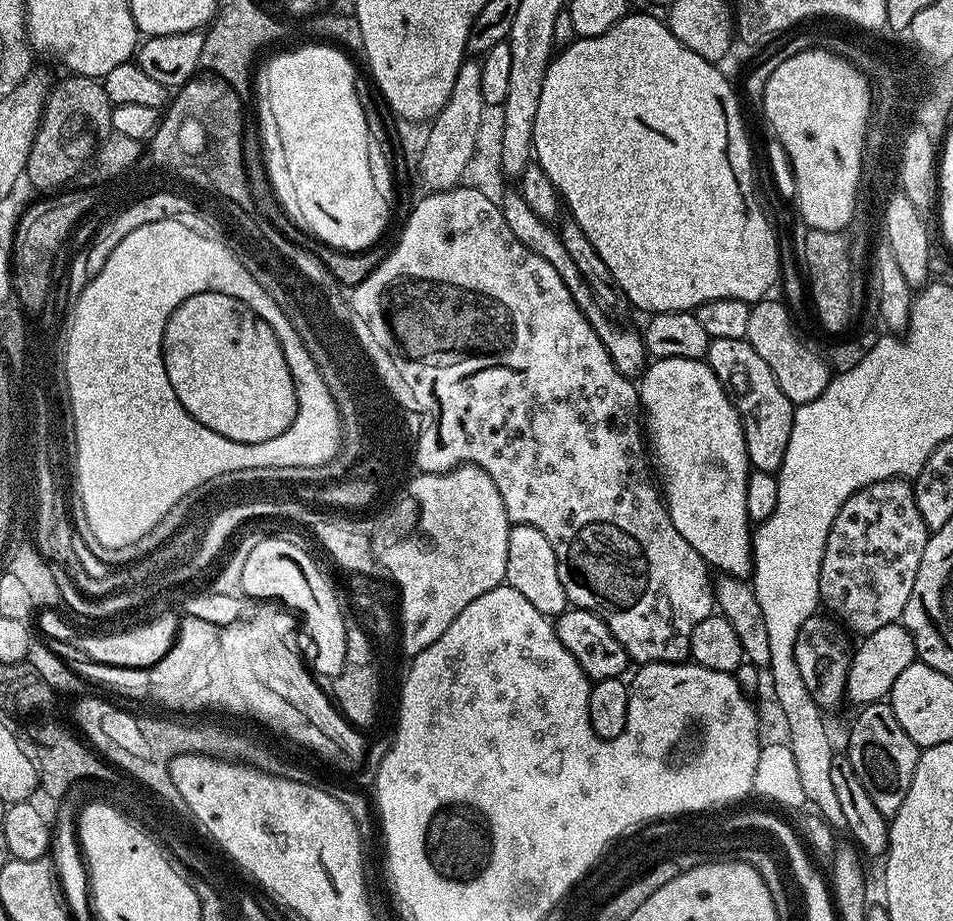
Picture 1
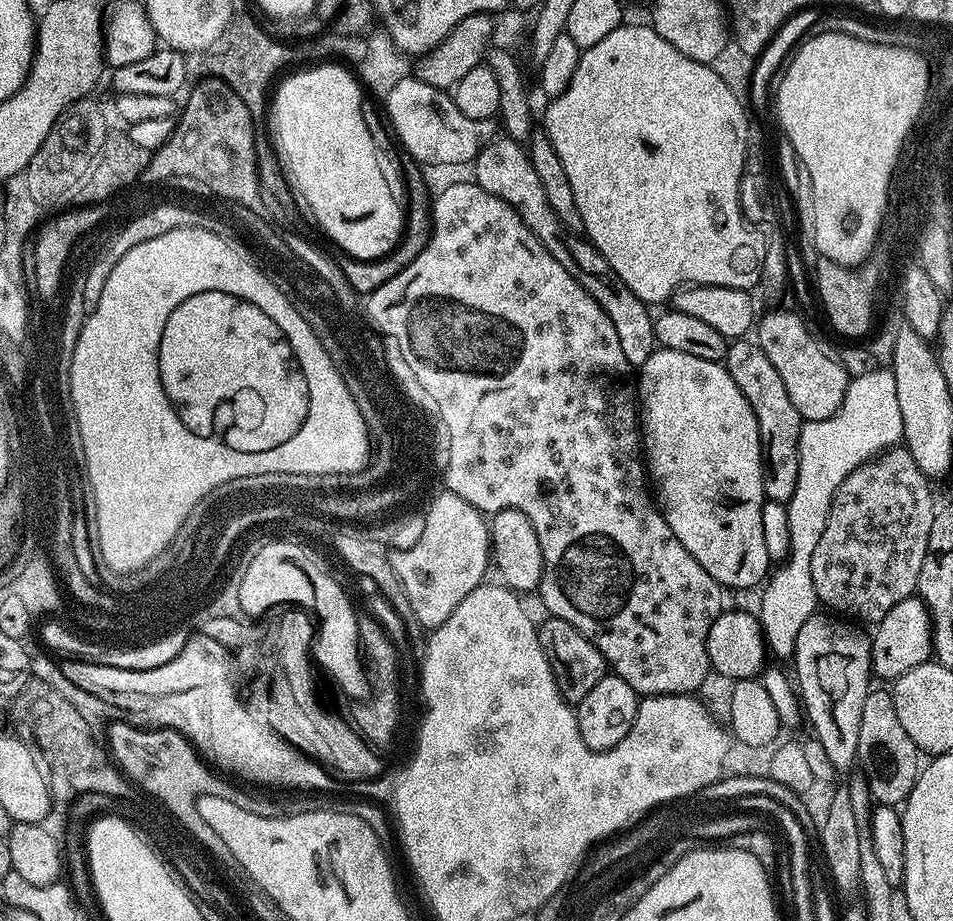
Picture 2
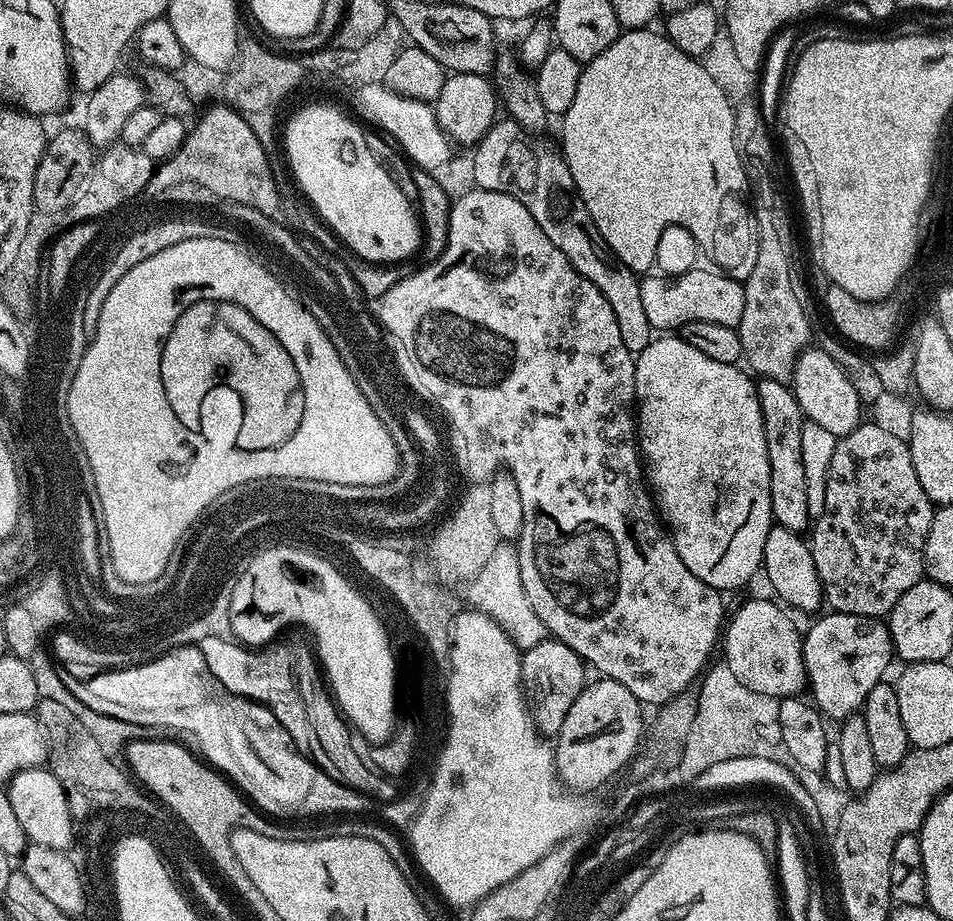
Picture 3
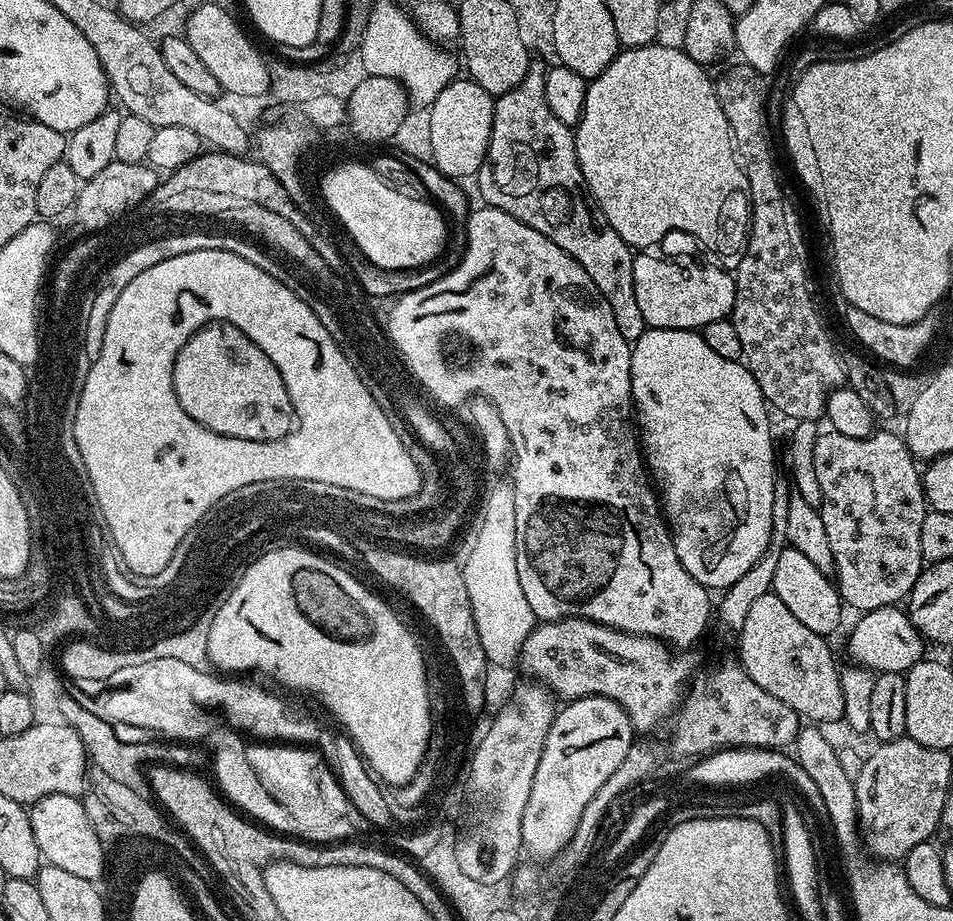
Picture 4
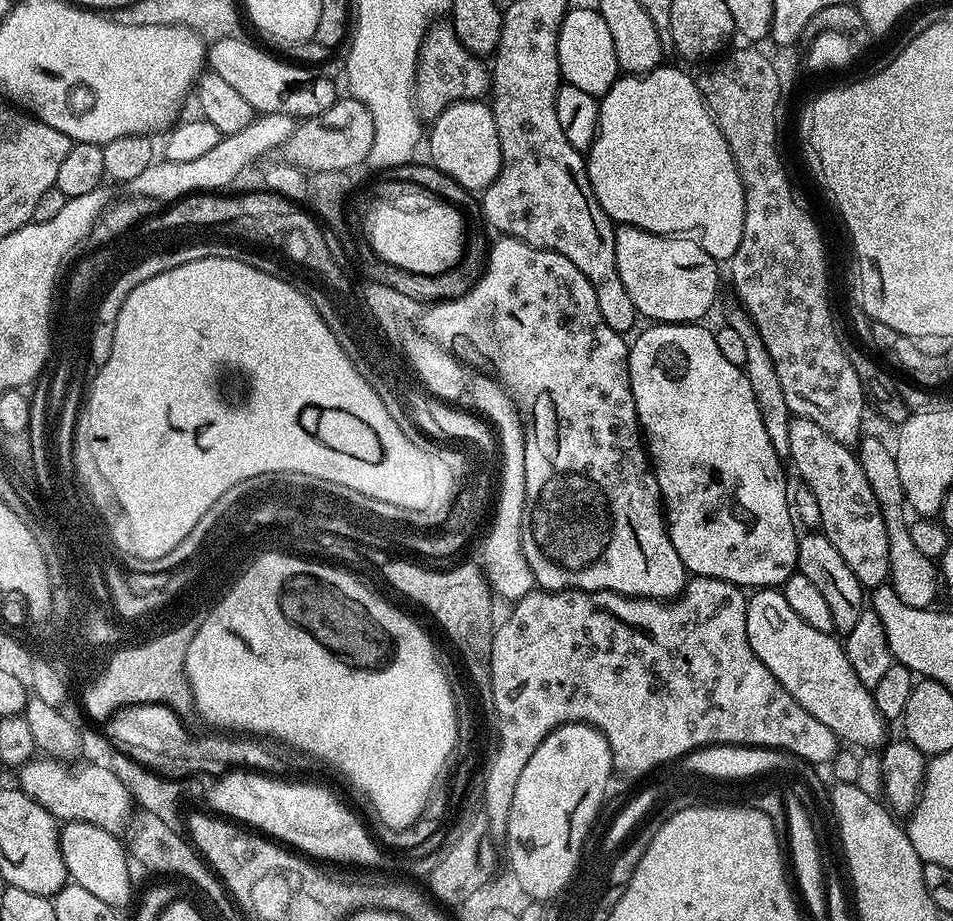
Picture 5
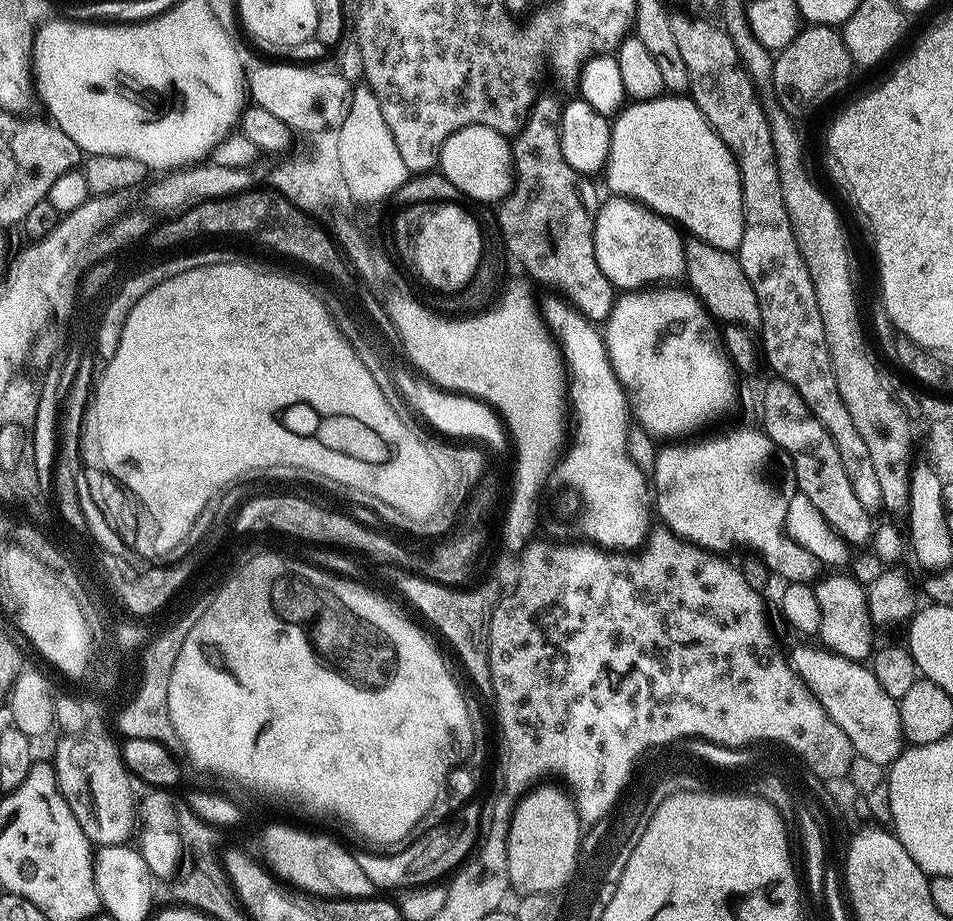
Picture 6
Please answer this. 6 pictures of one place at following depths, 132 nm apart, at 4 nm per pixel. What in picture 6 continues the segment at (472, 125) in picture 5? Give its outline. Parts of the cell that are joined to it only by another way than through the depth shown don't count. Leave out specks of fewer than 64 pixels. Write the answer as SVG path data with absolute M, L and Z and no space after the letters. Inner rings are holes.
M466 126L446 138L440 147L438 168L447 180L458 186L461 197L469 196L472 200L480 200L476 202L481 205L492 206L512 190L512 145L509 137L498 134L498 130L490 130L490 126Z

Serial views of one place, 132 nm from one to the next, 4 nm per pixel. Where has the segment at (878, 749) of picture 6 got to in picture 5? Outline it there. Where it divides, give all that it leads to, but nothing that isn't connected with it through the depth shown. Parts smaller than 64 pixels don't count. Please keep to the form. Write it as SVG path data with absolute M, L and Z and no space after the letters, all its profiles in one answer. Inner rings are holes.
M761 588L753 591L747 597L747 601L746 638L750 642L750 650L758 654L766 670L770 670L770 674L774 674L774 678L778 678L778 682L782 682L786 691L807 712L814 714L814 718L818 718L822 726L830 726L830 730L834 730L836 737L845 745L855 746L857 749L862 748L860 750L879 749L886 740L884 737L886 721L881 716L870 689L859 681L858 675L850 666L843 643L839 639L836 641L837 637L832 632L814 630L814 626L802 622L802 618L798 618L798 614L790 610L790 602L786 602L783 591L776 588Z

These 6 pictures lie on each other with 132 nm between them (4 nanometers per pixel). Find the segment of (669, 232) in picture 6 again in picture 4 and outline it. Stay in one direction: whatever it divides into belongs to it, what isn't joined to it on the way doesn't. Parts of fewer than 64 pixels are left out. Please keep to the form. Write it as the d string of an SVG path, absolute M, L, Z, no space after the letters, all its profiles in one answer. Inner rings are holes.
M644 250L632 257L634 298L638 298L647 327L702 330L710 322L731 317L736 297L736 281L731 271L723 272L708 264L688 264L683 268L672 260L652 254Z

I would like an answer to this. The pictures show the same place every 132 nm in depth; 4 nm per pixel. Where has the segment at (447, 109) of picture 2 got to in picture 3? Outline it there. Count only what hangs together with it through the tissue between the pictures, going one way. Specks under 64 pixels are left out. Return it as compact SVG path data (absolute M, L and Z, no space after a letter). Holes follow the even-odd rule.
M382 82L364 83L354 91L353 113L363 123L368 122L392 136L410 156L411 163L417 167L432 171L454 154L450 138L437 122L435 109L431 105L418 99L406 98Z

